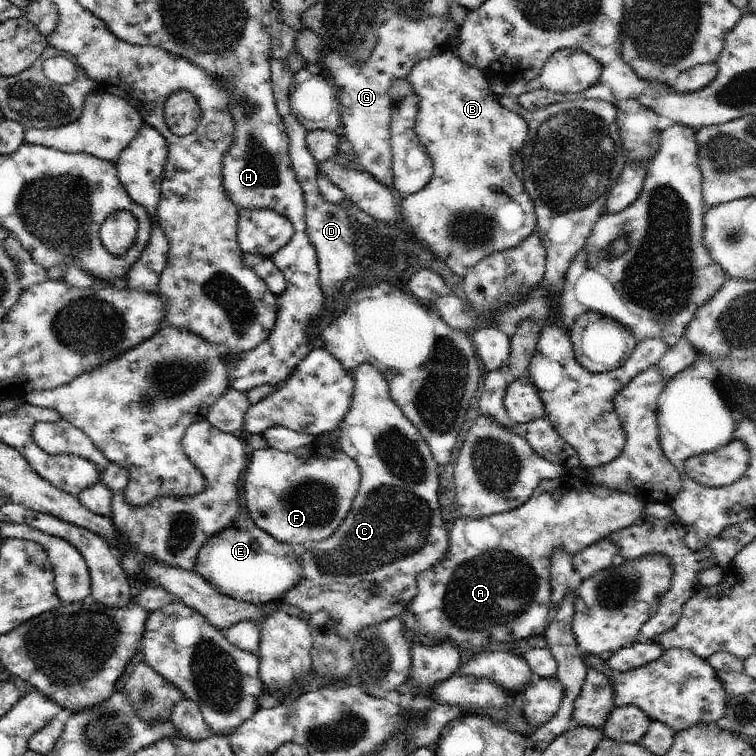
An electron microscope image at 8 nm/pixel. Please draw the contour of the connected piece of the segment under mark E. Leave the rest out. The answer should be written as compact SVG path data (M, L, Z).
M242 509L234 522L222 532L210 536L196 558L196 571L220 594L255 605L266 605L272 600L283 600L284 594L298 586L302 580L300 550L278 542L264 530L260 530L248 511Z

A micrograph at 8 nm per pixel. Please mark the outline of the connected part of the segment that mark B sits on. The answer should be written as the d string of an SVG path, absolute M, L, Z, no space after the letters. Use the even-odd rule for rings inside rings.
M450 50L442 51L440 54L432 56L432 58L418 62L418 66L414 66L414 68L410 70L407 79L408 82L412 84L412 88L414 88L414 92L416 92L419 98L414 132L418 134L418 140L420 140L426 147L426 150L428 150L434 168L432 178L426 185L426 188L422 188L420 192L402 199L401 213L402 216L404 216L404 220L408 223L410 232L414 232L413 240L422 244L424 249L431 252L434 258L446 264L454 274L464 278L466 272L468 272L470 268L474 268L482 258L486 258L486 256L490 256L490 254L502 252L510 247L518 246L520 242L524 242L524 240L537 229L532 197L526 192L523 179L512 170L513 157L524 145L524 139L527 137L529 126L524 118L504 108L500 104L499 98L496 98L496 95L490 92L490 79L483 72L480 72L478 68L474 68L474 66L470 66L470 64L466 64L466 62L462 62L460 58L456 58Z

